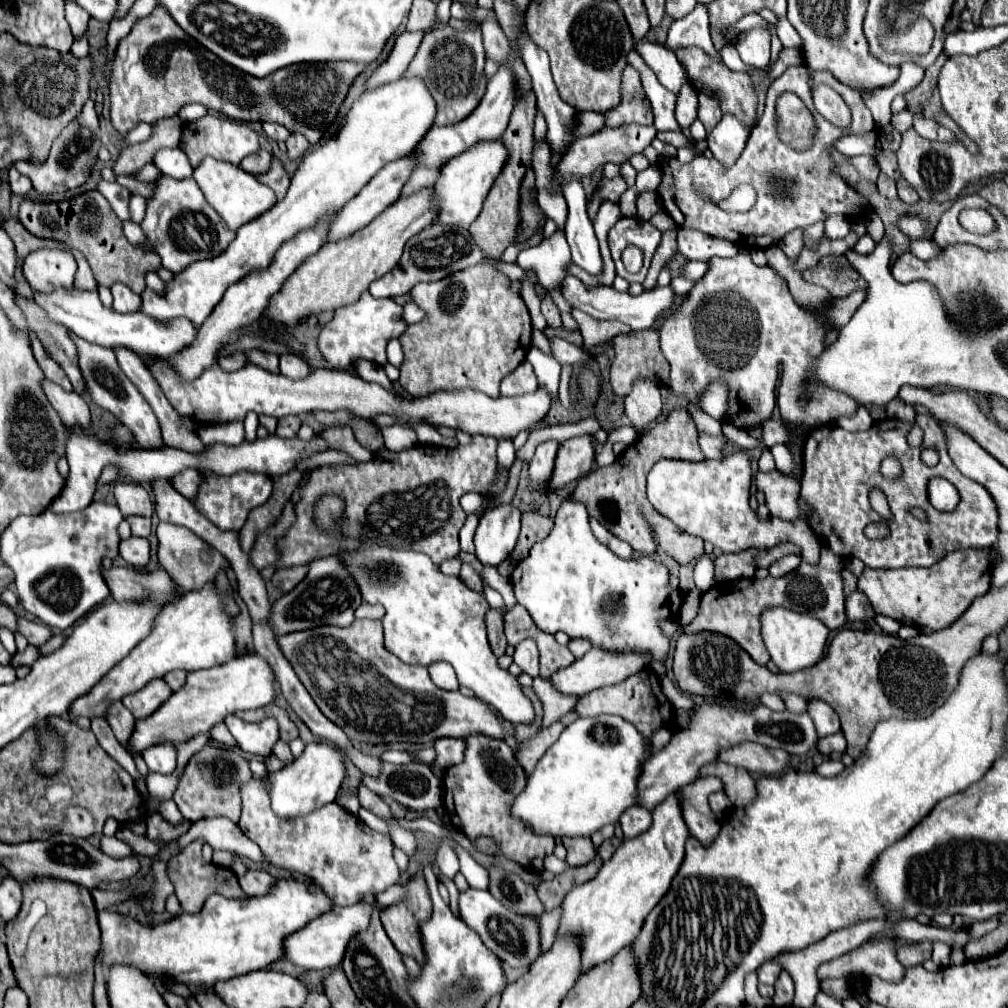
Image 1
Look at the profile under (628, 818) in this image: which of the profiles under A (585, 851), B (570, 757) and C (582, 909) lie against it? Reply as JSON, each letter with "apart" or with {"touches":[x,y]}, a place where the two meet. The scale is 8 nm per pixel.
{"A":"apart","B":{"touches":[625,810]},"C":{"touches":[644,830]}}

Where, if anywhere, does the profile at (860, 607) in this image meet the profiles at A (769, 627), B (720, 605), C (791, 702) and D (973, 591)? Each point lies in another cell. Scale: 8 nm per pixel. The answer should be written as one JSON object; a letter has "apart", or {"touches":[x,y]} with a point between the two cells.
{"A":"apart","B":{"touches":[845,610]},"C":"apart","D":{"touches":[868,599]}}

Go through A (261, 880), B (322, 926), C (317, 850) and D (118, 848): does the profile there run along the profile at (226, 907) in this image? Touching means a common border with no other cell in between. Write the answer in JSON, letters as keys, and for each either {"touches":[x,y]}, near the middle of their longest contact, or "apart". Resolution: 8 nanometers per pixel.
{"A":{"touches":[263,893]},"B":{"touches":[303,927]},"C":{"touches":[315,882]},"D":"apart"}

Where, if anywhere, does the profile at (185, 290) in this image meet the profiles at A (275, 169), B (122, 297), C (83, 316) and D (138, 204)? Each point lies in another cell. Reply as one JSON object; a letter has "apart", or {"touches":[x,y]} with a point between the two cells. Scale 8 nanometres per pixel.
{"A":{"touches":[286,192]},"B":{"touches":[141,302]},"C":{"touches":[170,318]},"D":"apart"}

